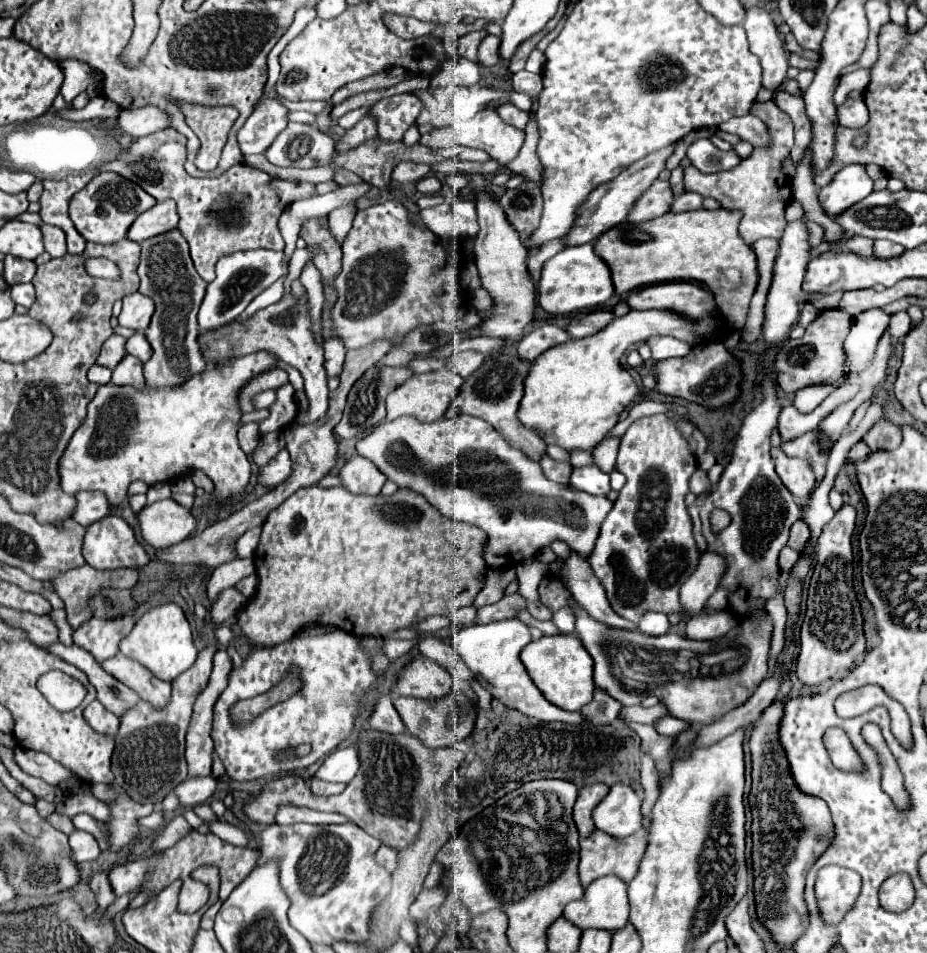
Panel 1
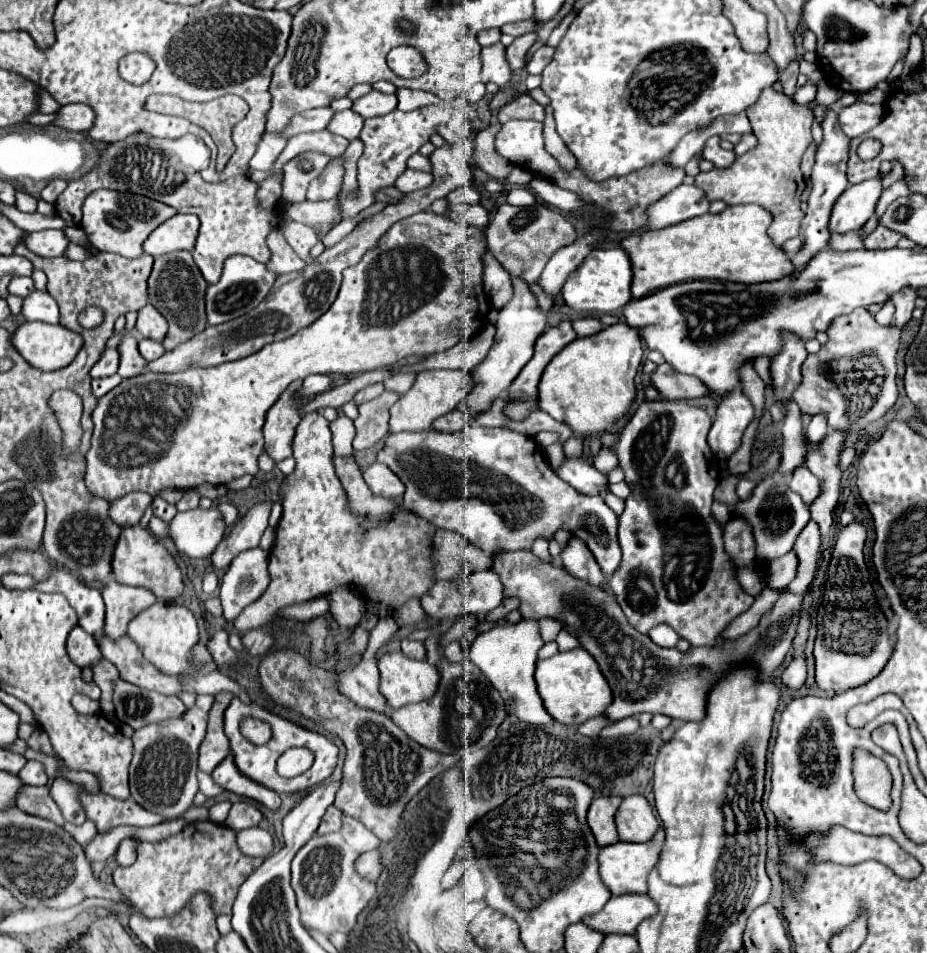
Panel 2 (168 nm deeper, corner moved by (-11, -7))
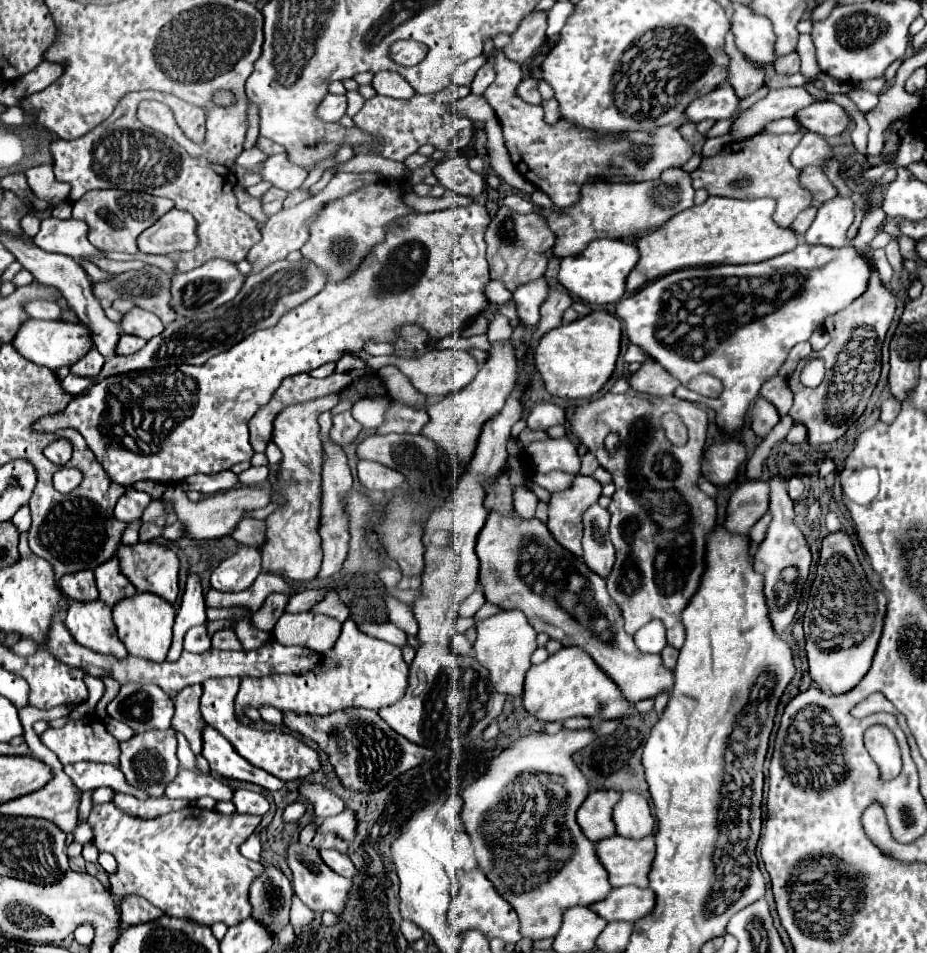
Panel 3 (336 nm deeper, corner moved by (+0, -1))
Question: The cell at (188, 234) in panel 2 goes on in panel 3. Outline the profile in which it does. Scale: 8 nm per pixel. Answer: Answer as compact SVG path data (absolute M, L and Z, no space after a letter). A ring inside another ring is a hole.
M171 209L157 223L153 223L141 237L137 237L137 247L141 253L169 255L191 251L197 245L195 219L191 213L181 209Z

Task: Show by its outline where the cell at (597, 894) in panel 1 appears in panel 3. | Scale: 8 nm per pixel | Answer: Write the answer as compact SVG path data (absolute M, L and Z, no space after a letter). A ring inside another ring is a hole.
M619 887L611 889L611 893L589 905L599 917L605 921L629 921L635 923L637 919L645 917L655 907L655 893L651 889L639 887Z

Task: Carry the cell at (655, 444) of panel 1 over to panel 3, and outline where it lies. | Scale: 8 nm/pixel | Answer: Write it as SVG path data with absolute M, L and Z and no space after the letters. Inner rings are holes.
M627 391L627 393L621 393L621 395L613 395L613 393L607 393L605 397L597 399L597 401L591 401L583 407L575 407L575 409L569 409L569 421L571 421L571 427L573 427L573 433L581 439L581 443L587 445L587 449L597 457L599 465L605 467L611 475L613 475L613 483L615 483L615 493L613 493L613 501L609 505L609 513L611 513L611 529L609 529L609 535L611 535L611 541L615 545L615 565L609 573L609 577L605 579L607 581L607 591L611 595L611 599L619 605L621 613L623 613L623 619L625 619L625 631L629 635L633 635L639 627L643 627L647 621L651 619L661 619L665 629L667 629L667 643L681 649L683 641L685 641L685 627L681 623L681 613L685 609L685 605L689 605L691 597L697 593L699 589L699 583L701 583L701 577L703 577L703 571L705 571L705 549L707 549L707 535L717 527L717 503L715 499L707 497L699 487L697 487L697 481L701 477L701 457L703 457L703 447L705 447L705 437L707 437L707 413L703 409L699 409L697 405L693 405L691 401L683 401L683 399L677 399L675 395L669 395L669 397L649 397L647 393L637 393L637 391ZM665 413L677 413L681 417L681 421L685 421L685 427L689 431L689 441L683 445L683 447L675 447L667 437L665 437L665 431L661 429L661 417ZM609 433L617 433L621 437L621 447L617 447L617 453L605 453L605 437Z

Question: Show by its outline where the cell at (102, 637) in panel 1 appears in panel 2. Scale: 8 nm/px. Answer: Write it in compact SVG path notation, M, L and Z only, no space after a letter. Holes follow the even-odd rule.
M110 581L102 587L102 597L106 603L106 633L110 639L126 633L128 623L146 607L156 603L156 597L142 587L130 587Z

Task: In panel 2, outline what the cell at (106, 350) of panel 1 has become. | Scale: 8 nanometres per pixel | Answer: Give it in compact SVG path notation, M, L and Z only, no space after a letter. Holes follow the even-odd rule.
M106 349L104 355L98 359L98 363L92 367L90 375L92 375L94 379L114 375L114 373L116 373L116 363L118 363L118 361L120 361L120 355L116 355L116 349Z

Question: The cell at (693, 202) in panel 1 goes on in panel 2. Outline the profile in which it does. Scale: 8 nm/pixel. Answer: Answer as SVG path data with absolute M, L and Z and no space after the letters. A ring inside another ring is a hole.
M680 185L648 207L646 229L664 229L708 213L710 201L696 185Z

